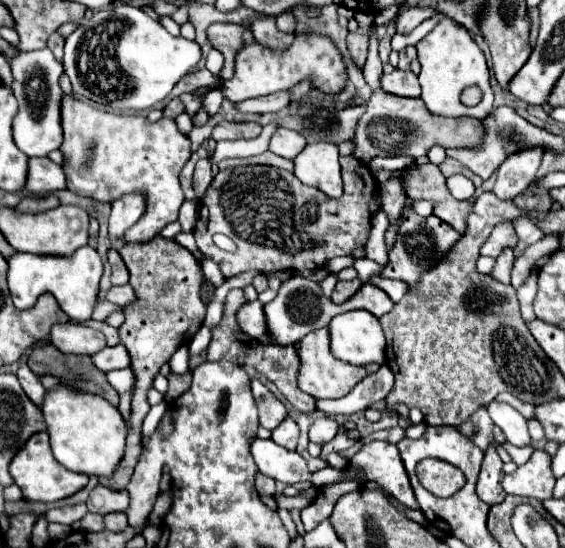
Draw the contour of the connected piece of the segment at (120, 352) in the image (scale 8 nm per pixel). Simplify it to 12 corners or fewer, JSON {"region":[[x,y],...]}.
{"region":[[123,344],[93,356],[103,372],[131,366]]}

